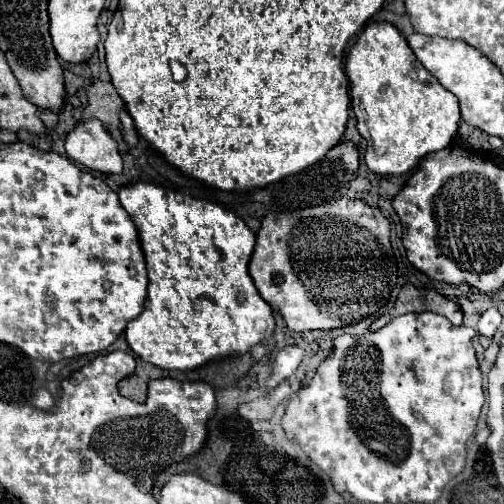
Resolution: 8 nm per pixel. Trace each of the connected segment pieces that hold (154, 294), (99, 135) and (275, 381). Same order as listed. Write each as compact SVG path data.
M148 182L126 186L118 196L120 204L138 228L150 280L144 312L126 328L126 340L136 356L160 370L190 372L212 360L244 356L256 344L272 338L276 328L272 306L262 300L248 274L256 236L234 212Z
M82 120L66 138L66 154L84 168L100 174L122 172L118 146L100 120Z
M286 346L278 352L274 366L272 366L272 376L268 380L268 390L276 388L282 380L286 380L290 374L296 372L296 368L300 366L304 358L304 350L298 346Z

